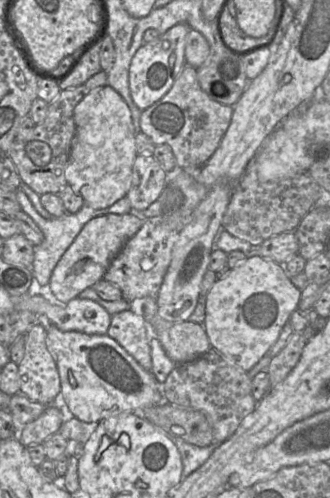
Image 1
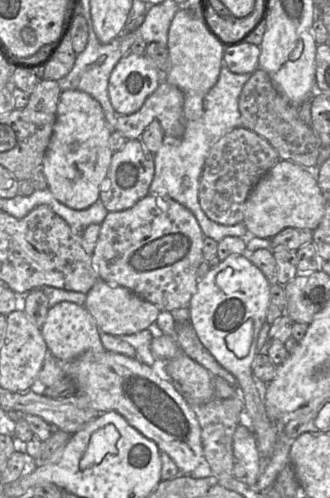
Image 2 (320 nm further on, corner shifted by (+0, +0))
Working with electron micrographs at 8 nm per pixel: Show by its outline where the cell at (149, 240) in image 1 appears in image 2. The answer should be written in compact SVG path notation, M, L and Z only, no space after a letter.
M148 194L147 196L141 198L131 208L121 211L108 211L103 222L100 224L99 237L95 249L91 254L92 262L96 269L98 279L101 279L111 285L117 285L127 288L128 290L141 296L145 300L155 304L161 311L173 311L179 308L187 308L189 307L189 303L192 296L195 294L197 290L198 267L204 260L203 258L204 237L205 236L203 235L203 232L196 217L189 209L187 209L185 206L183 206L182 204L178 203L177 201L173 200L168 196L151 196Z

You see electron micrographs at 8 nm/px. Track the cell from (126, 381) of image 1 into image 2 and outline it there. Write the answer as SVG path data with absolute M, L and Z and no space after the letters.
M48 350L37 385L52 386L62 379L74 382L77 394L89 400L89 406L99 413L115 411L129 425L146 438L154 441L161 452L166 453L180 470L191 477L209 476L203 455L198 419L190 404L176 386L137 357L103 351L86 351L70 361L62 361Z

